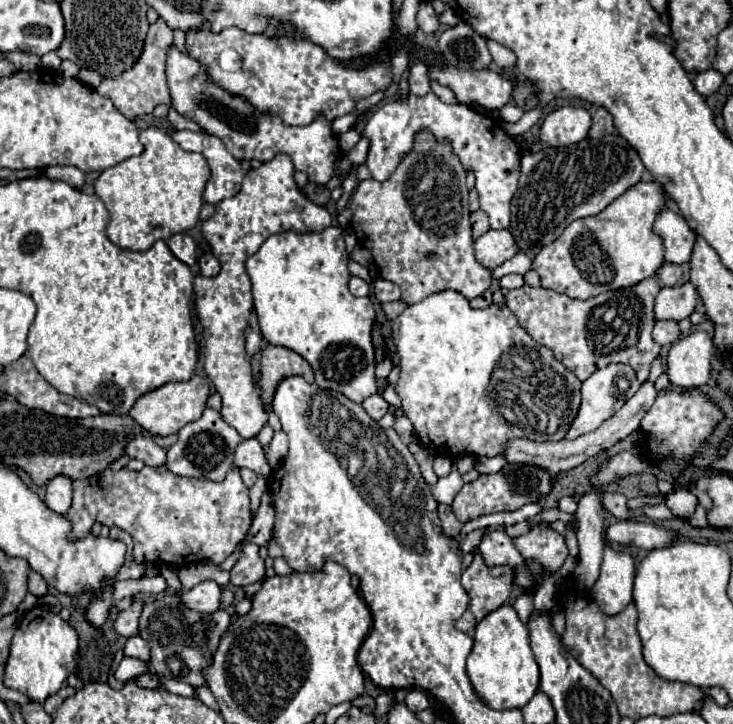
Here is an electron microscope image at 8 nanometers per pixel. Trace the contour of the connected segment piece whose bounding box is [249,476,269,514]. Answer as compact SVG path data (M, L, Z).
M259 476L256 483L249 489L250 500L251 500L251 512L254 514L256 508L260 504L262 494L267 491L269 485L269 479L267 477Z

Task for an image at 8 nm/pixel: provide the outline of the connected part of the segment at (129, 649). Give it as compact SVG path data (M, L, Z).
M138 634L128 638L128 642L126 642L126 646L124 646L124 654L126 654L126 656L140 658L140 660L150 660L150 648L148 648L148 644L144 642L144 638L140 638Z

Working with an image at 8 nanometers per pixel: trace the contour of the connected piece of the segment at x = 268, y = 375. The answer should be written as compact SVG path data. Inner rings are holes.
M268 344L262 350L262 370L260 370L260 388L262 388L262 400L266 404L268 410L268 402L272 400L272 390L276 388L276 384L286 378L286 376L306 376L306 380L310 384L314 384L314 372L310 368L310 364L296 354L290 348L284 346L272 346Z

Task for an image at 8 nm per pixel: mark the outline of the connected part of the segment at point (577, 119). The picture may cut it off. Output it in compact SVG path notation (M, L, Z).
M564 106L544 118L540 140L548 146L576 144L588 136L592 114L580 106Z

